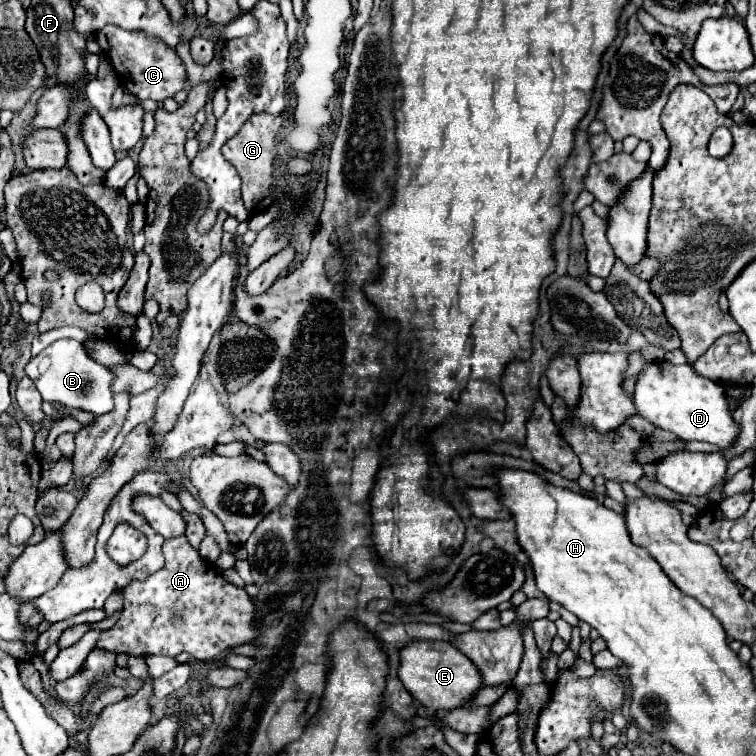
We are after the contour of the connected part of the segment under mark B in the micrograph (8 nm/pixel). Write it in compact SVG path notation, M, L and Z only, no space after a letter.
M56 340L32 358L24 370L26 376L34 380L42 400L46 402L60 402L68 408L80 408L92 414L108 414L114 408L110 390L112 374L102 364L92 360L84 346L76 340Z

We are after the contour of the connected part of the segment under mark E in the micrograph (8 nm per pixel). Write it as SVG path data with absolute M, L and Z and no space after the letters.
M414 640L400 652L402 664L398 670L400 680L404 682L406 690L432 712L436 710L456 710L470 704L480 688L484 688L482 676L472 660L464 656L458 648L450 642L436 642L436 640Z

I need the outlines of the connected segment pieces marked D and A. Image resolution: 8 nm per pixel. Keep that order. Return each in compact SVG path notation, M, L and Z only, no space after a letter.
M670 362L648 364L636 382L634 404L642 418L654 422L662 430L674 432L678 438L686 442L702 440L716 444L720 450L728 450L732 448L736 436L740 434L740 426L734 422L732 412L728 408L724 386L696 374L688 364L682 366Z
M186 536L164 540L164 558L166 566L162 570L142 582L132 580L132 584L122 590L124 610L118 622L108 632L100 634L96 648L132 656L178 656L188 652L196 660L212 660L224 650L248 644L256 638L254 602L244 588L216 574L216 570L190 546Z

